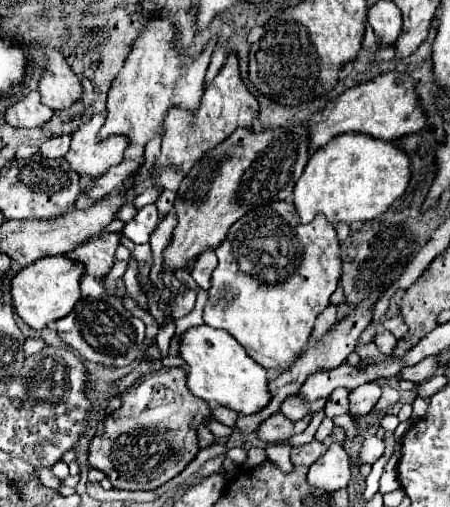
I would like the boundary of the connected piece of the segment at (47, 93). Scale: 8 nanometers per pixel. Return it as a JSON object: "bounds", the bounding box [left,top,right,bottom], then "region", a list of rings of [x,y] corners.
{"bounds":[38,48,82,110],"region":[[[46,48],[46,66],[48,68],[38,84],[42,104],[52,110],[70,108],[70,104],[82,96],[82,84],[78,84],[78,78],[70,72],[66,58],[56,48]]]}

